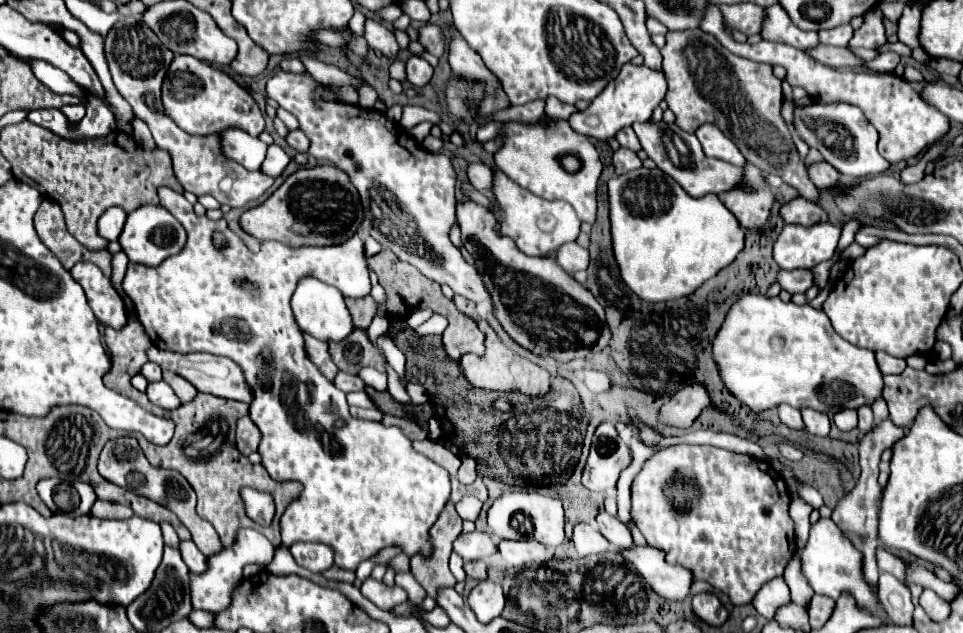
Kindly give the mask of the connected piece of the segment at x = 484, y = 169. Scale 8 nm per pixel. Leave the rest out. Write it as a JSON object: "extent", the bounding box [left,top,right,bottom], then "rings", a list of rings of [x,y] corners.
{"extent":[467,163,494,200],"rings":[[[471,163],[467,169],[467,175],[473,187],[490,200],[494,200],[494,194],[492,194],[493,175],[492,170],[487,165]]]}

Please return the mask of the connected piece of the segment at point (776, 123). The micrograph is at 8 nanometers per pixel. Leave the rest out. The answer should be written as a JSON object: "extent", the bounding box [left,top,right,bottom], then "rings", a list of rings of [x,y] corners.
{"extent":[660,28,820,204],"rings":[[[698,28],[668,32],[666,46],[660,52],[664,56],[662,70],[668,82],[664,100],[676,116],[676,126],[692,134],[706,122],[720,126],[750,164],[762,172],[780,176],[798,190],[800,198],[820,204],[820,192],[812,186],[806,164],[800,160],[792,136],[780,118],[784,98],[772,66],[756,64],[728,52],[712,34]]]}

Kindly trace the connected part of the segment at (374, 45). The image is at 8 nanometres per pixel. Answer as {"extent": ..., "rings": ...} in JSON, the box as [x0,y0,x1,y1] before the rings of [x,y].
{"extent":[364,20,400,58],"rings":[[[366,20],[366,32],[364,38],[372,50],[382,52],[386,58],[396,58],[400,46],[396,44],[396,38],[392,30],[388,30],[384,24],[378,20]]]}

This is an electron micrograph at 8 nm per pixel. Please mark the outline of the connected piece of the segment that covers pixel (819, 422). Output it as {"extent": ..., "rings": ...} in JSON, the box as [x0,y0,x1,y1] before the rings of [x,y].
{"extent":[802,410,830,438],"rings":[[[802,410],[802,420],[810,434],[820,438],[826,438],[830,434],[830,420],[826,414],[818,414],[816,410]]]}

